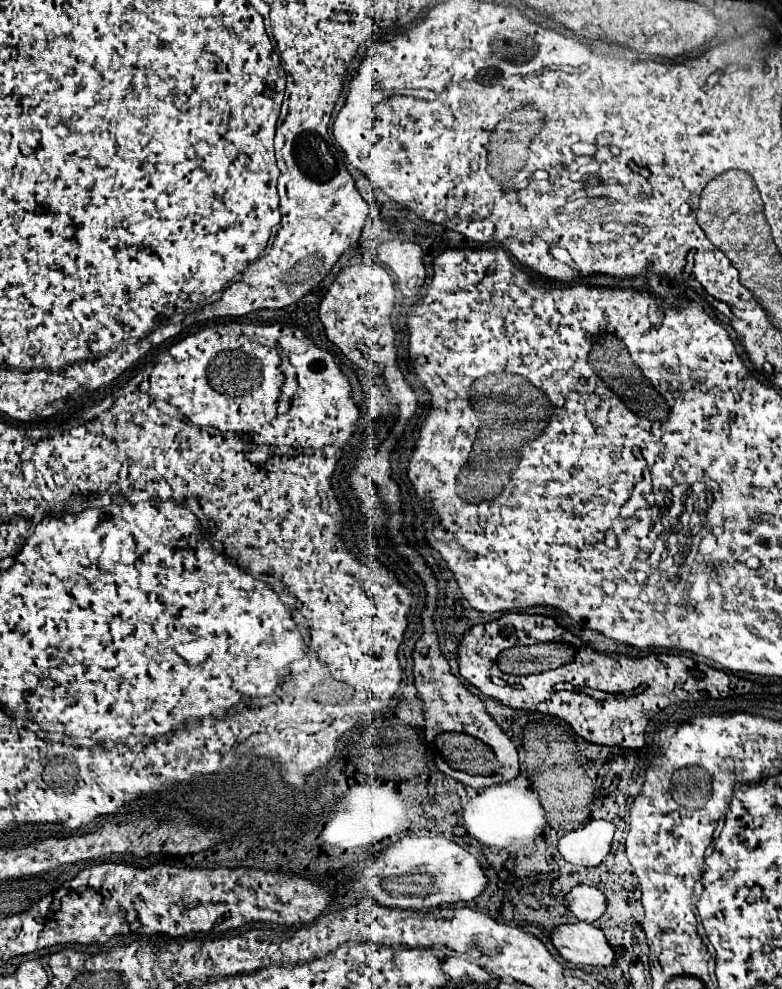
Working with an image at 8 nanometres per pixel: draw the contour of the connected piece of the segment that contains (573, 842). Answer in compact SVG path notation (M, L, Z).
M590 820L584 828L572 830L560 838L558 850L566 862L576 866L598 866L610 852L616 826L608 820Z

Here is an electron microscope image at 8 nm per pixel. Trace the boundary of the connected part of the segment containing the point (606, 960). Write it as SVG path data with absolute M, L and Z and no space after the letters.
M588 922L562 924L550 934L552 944L564 960L572 964L586 966L612 966L614 950L606 942L606 936L600 928Z

